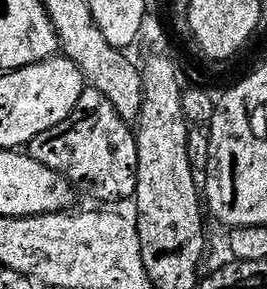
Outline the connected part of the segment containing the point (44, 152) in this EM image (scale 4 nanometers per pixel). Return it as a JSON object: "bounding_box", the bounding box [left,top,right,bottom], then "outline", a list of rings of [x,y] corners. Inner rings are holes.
{"bounding_box":[28,87,138,200],"outline":[[[83,87],[80,102],[76,102],[69,118],[37,136],[28,146],[29,155],[62,173],[71,185],[87,188],[98,200],[126,200],[129,196],[131,199],[138,190],[138,137],[135,129],[131,125],[129,128],[117,111],[121,112],[114,101],[102,93],[101,87]]]}

